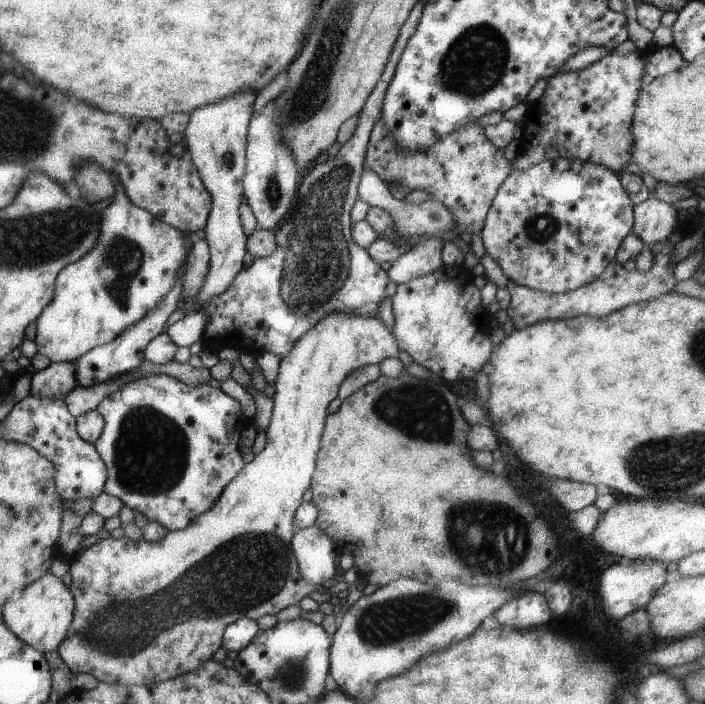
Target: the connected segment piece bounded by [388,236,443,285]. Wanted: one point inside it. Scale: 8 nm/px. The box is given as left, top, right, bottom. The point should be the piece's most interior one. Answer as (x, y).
(424, 258)

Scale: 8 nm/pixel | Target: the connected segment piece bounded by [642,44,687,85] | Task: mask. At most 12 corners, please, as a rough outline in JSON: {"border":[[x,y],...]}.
{"border":[[673,44],[649,47],[642,85],[687,63]]}

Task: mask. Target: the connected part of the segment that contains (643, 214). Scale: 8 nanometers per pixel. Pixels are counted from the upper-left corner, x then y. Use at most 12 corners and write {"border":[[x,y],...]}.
{"border":[[650,197],[636,206],[632,233],[650,248],[679,224],[672,205]]}

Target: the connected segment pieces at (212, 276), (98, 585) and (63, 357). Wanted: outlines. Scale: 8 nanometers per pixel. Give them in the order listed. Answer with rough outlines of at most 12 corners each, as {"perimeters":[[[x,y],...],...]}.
{"perimeters":[[[248,88],[188,114],[188,157],[212,200],[196,311],[244,264]],[[331,313],[279,362],[264,450],[158,543],[70,563],[59,652],[123,686],[299,604],[291,540],[340,384],[398,358]],[[124,185],[60,274],[40,353],[76,363],[159,308],[192,243]]]}

